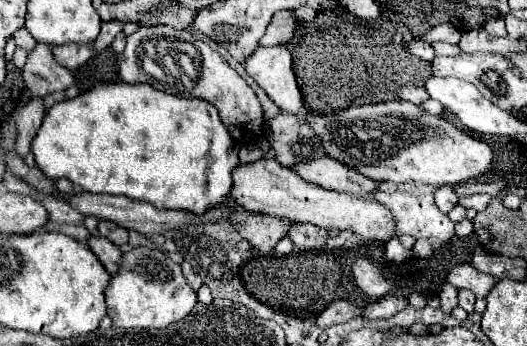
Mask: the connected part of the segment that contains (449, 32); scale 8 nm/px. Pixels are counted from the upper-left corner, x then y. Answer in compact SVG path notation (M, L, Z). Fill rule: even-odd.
M447 23L429 29L429 31L421 37L421 41L427 41L427 43L433 43L433 41L447 41L447 43L453 43L453 45L459 43L459 39L461 39L461 33L459 33L453 25L447 25Z

